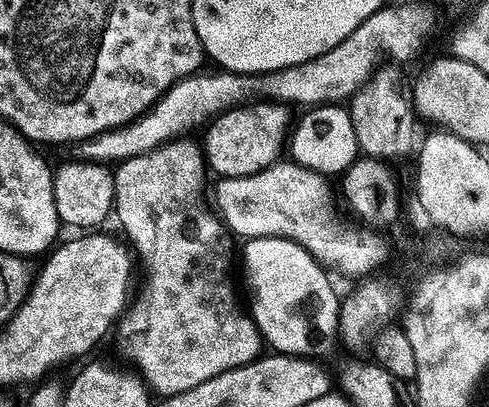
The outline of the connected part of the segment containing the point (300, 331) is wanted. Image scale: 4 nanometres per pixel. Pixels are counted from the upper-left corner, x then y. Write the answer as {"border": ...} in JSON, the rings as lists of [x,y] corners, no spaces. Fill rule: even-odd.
{"border":[[[249,240],[243,245],[244,272],[248,275],[248,288],[252,291],[250,315],[260,329],[261,337],[273,353],[281,356],[316,358],[319,352],[328,352],[332,348],[331,340],[337,339],[339,333],[339,310],[341,301],[336,292],[328,288],[324,280],[320,280],[322,265],[311,256],[301,244],[293,240]]]}

